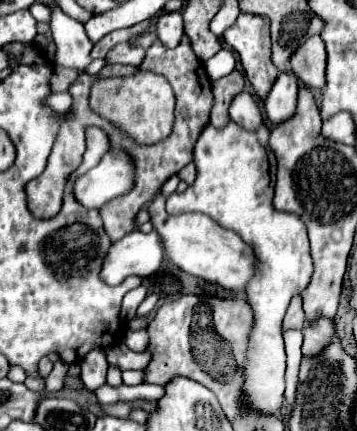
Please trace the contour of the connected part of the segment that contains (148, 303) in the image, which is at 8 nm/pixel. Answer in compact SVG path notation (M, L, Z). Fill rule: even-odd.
M151 292L142 301L137 309L137 316L144 316L150 313L157 305L160 296L157 293Z

